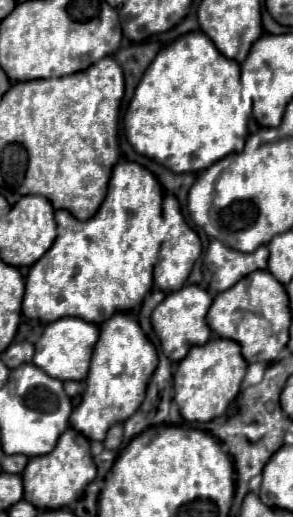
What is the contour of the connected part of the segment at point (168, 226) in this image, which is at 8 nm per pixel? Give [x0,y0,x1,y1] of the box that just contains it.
[153,194,201,292]

